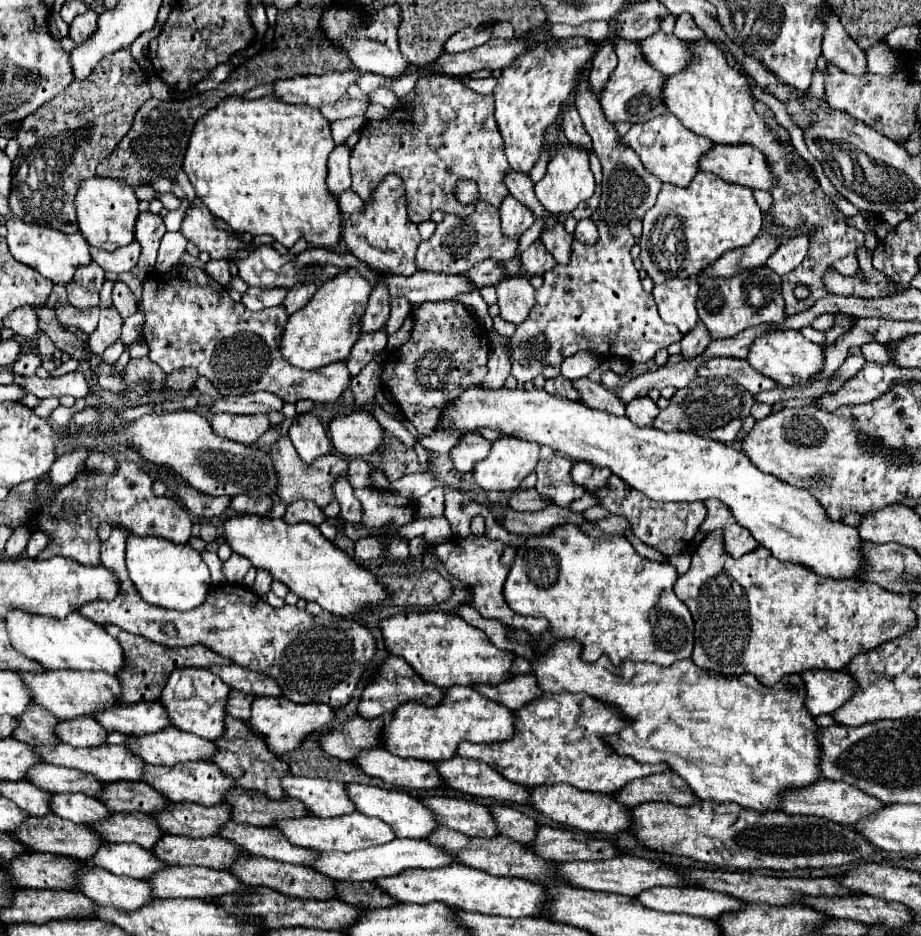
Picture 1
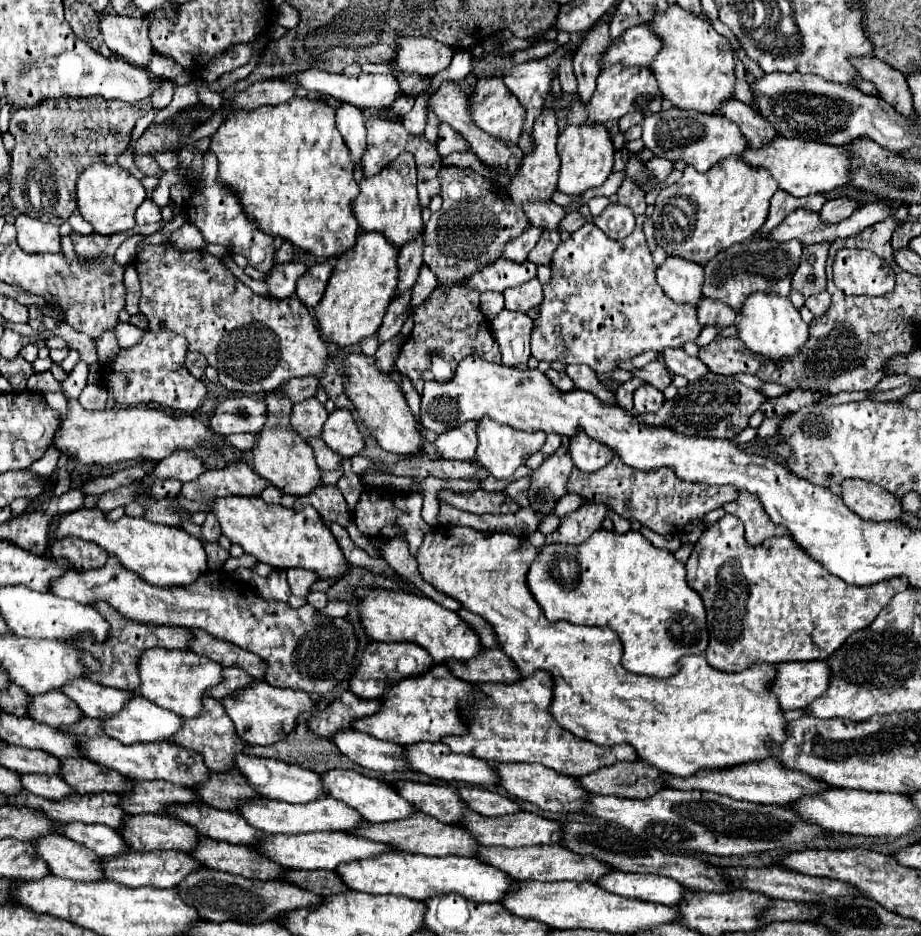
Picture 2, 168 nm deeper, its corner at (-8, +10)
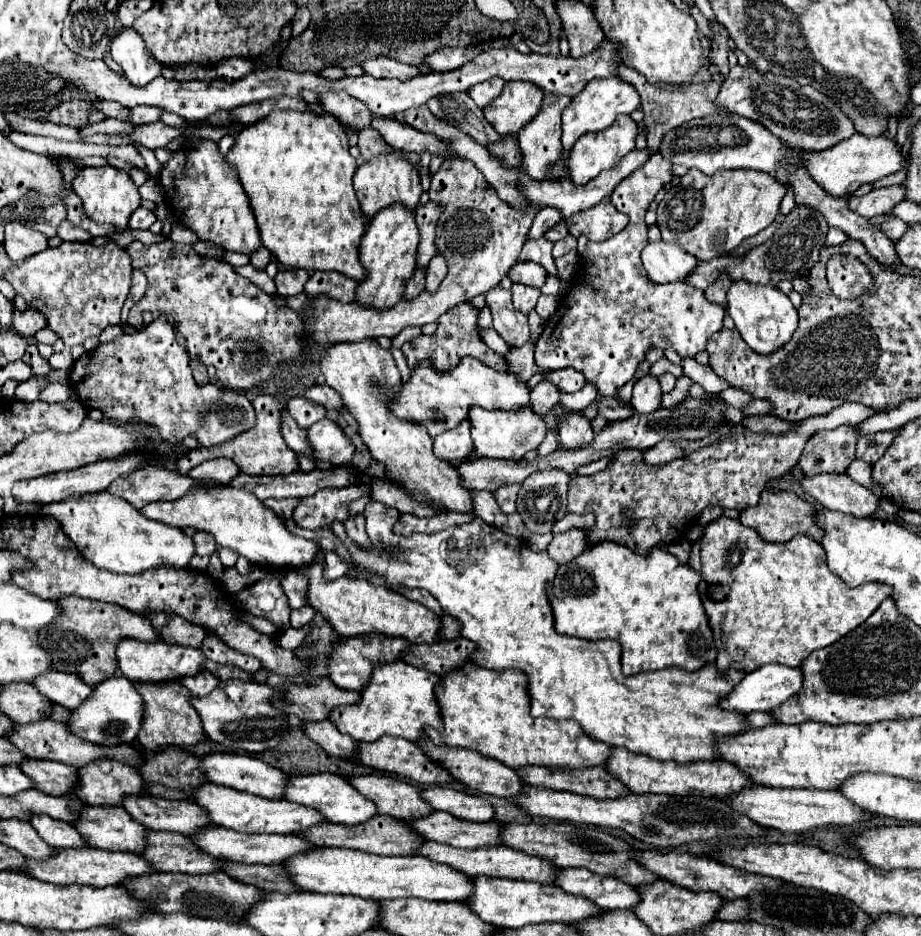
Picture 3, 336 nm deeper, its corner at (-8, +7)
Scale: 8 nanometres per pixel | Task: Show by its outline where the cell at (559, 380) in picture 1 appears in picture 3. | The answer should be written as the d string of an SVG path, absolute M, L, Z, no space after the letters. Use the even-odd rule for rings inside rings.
M542 379L530 393L530 403L532 409L542 417L546 415L554 405L558 405L560 401L560 391L558 387L554 387L554 383L550 383L548 379Z

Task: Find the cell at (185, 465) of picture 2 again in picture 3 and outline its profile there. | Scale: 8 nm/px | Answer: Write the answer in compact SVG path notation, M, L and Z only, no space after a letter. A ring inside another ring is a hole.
M218 457L218 459L210 459L206 463L200 463L198 467L190 469L188 477L192 479L212 479L220 481L220 483L228 483L236 473L238 473L238 465L230 459Z

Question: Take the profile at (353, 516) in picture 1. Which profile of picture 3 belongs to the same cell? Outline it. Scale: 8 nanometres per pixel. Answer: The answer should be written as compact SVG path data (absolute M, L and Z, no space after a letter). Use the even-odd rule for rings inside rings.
M284 411L282 415L282 435L284 435L284 441L286 445L296 451L298 455L302 457L308 457L308 459L314 459L314 453L310 451L308 447L308 439L306 439L306 431L300 429L294 419L288 415L288 411Z

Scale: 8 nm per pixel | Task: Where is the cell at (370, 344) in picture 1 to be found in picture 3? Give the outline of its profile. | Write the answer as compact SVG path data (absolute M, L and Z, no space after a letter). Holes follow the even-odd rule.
M416 271L410 281L406 283L406 291L404 291L404 299L414 299L424 291L424 271Z

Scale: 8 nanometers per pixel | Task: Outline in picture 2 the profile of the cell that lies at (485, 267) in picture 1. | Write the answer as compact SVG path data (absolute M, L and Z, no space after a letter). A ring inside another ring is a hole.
M528 224L528 228L522 232L522 236L518 236L518 238L514 238L514 240L510 240L510 242L506 244L504 258L508 258L508 260L518 260L518 262L526 260L528 252L536 246L540 234L542 234L542 228L538 228L538 226L534 226L534 224Z

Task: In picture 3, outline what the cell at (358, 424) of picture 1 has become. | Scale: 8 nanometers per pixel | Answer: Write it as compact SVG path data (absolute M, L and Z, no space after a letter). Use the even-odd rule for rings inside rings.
M328 417L308 429L308 441L314 449L316 459L324 459L334 467L346 465L354 457L354 445L344 435L340 425Z

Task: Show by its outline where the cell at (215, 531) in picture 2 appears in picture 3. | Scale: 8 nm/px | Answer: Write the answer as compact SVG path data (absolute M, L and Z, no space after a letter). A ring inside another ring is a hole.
M196 531L196 535L192 539L194 539L194 545L196 545L196 555L212 555L218 549L218 545L216 545L216 541L210 533Z

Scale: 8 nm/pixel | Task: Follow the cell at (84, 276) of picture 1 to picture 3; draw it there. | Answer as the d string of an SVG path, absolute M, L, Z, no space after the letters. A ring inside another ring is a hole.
M62 221L62 223L60 223L60 227L58 227L58 237L60 237L62 241L84 241L84 243L90 243L90 241L92 241L92 237L90 237L86 231L82 231L80 227L76 227L76 225L68 223L68 221Z

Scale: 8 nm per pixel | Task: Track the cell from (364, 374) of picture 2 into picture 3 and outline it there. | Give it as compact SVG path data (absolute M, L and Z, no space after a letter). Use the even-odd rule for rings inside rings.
M366 339L366 341L358 341L358 343L338 343L332 345L324 359L320 361L322 373L326 383L336 389L346 405L346 409L352 413L352 417L358 423L358 433L362 437L362 441L366 443L366 447L370 449L372 457L376 461L380 461L386 467L386 477L396 481L398 485L402 485L404 489L410 491L410 495L414 499L420 501L430 501L446 511L458 511L458 513L472 513L472 499L470 499L470 491L460 487L460 477L458 471L454 467L454 463L448 461L440 461L434 451L432 451L432 437L426 435L426 429L418 427L414 421L406 423L406 419L398 419L394 415L394 411L390 411L390 407L386 407L386 403L382 403L382 387L398 387L400 379L400 371L390 355L388 349L382 349L374 339Z

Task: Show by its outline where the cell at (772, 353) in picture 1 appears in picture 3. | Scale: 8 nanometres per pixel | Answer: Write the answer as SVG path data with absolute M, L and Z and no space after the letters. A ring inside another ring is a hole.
M744 281L732 283L728 291L728 313L734 319L734 325L746 341L746 345L750 345L752 351L762 355L768 355L784 347L798 327L796 307L790 303L788 295L784 295L780 289L772 285L750 285Z

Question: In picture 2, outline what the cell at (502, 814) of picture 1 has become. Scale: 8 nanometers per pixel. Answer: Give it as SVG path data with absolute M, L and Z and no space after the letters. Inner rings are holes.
M462 786L462 788L458 788L458 796L464 800L464 804L472 812L478 812L482 816L506 816L506 814L520 812L516 802L512 802L510 798L506 798L498 792Z

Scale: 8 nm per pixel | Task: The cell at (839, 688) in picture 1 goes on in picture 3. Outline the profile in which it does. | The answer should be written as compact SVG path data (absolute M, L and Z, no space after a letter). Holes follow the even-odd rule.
M762 665L760 669L754 669L748 673L742 683L722 701L722 707L728 711L738 713L752 713L752 711L772 711L774 707L780 707L786 699L792 699L802 691L804 675L798 667L786 667L786 665Z

